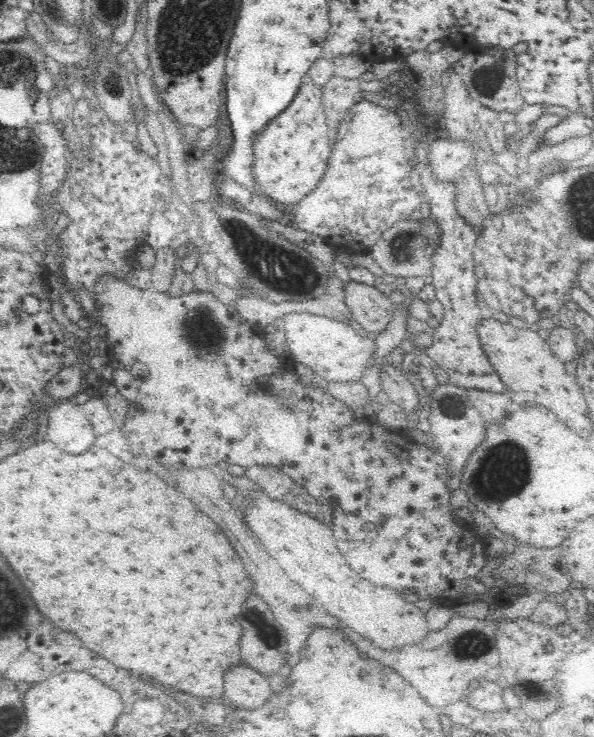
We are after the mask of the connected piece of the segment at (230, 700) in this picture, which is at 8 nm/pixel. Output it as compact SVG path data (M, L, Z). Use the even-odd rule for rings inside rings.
M247 664L234 666L224 674L223 705L235 709L260 708L272 696L275 686Z

